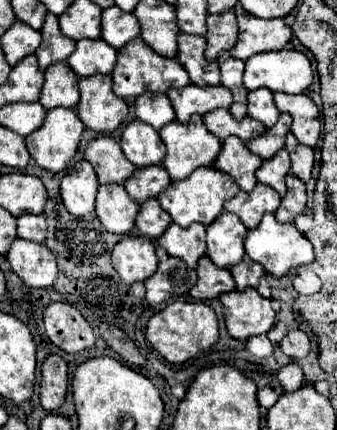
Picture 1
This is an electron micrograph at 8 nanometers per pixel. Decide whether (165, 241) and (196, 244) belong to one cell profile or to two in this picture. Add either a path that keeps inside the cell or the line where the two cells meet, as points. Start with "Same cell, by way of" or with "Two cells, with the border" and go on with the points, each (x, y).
Same cell, by way of (181, 241)

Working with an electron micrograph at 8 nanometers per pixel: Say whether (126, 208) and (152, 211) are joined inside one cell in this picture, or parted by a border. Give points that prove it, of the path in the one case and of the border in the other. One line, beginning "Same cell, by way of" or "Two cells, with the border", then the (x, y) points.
Two cells, with the border (136, 227), (136, 218), (138, 217), (138, 212), (140, 211), (140, 205)

